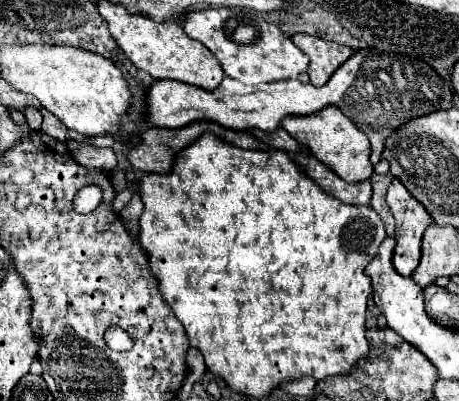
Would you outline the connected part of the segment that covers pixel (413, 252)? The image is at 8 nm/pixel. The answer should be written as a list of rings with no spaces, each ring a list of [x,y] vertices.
[[[398,178],[392,180],[386,202],[396,218],[396,248],[392,262],[398,274],[410,276],[420,262],[422,234],[434,220]]]

